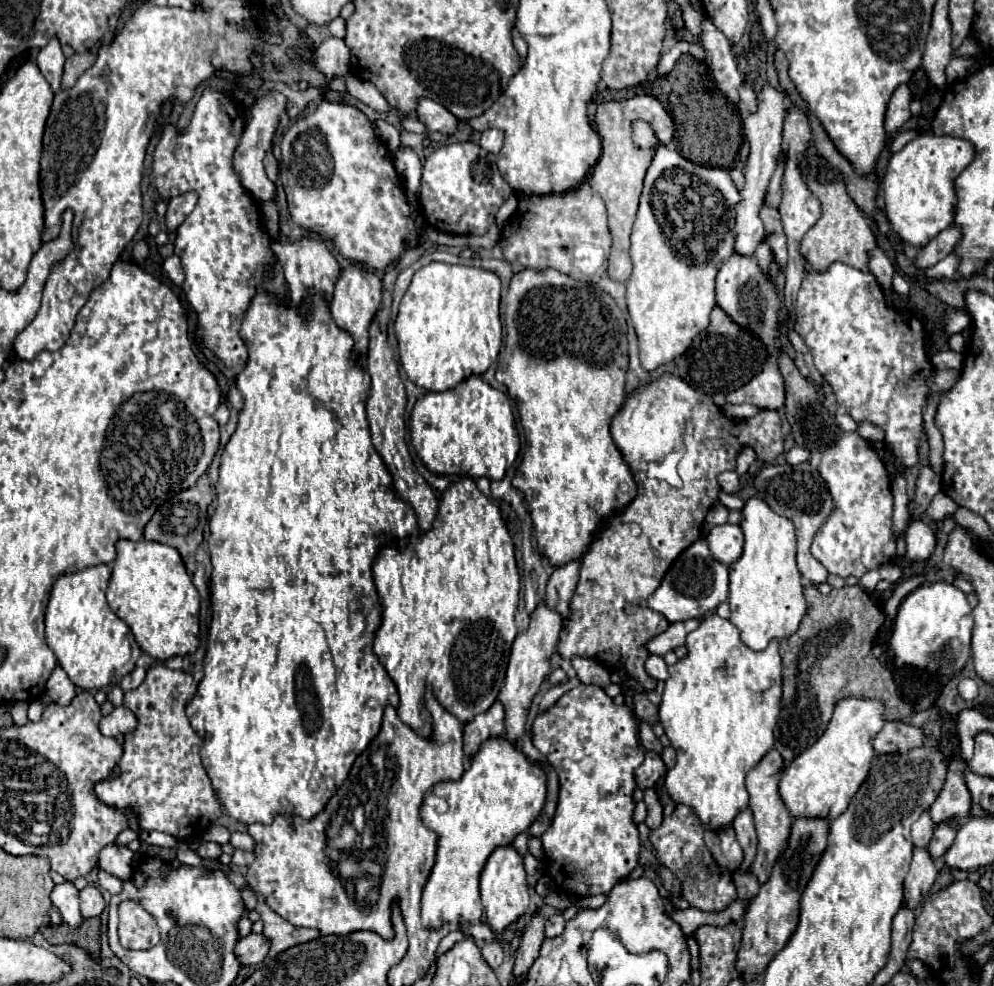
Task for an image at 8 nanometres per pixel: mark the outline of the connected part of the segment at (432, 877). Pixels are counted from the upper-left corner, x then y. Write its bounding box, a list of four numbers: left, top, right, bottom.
[420,739,546,931]

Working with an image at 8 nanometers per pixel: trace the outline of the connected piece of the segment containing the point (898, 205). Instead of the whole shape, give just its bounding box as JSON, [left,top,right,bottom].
[882,135,972,247]

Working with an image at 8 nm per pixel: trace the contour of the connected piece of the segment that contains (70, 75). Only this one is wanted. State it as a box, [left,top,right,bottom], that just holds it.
[60,53,96,89]

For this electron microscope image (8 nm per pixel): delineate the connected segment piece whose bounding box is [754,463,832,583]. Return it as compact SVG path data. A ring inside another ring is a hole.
M774 463L768 467L762 467L760 473L754 477L754 489L756 497L766 501L776 513L786 515L794 527L796 527L796 539L798 539L798 571L806 581L812 583L824 583L828 577L826 567L818 559L812 557L810 545L812 535L818 531L820 523L832 513L832 497L828 495L828 489L824 487L824 481L820 479L816 467L810 463L802 465L788 465L788 463Z

